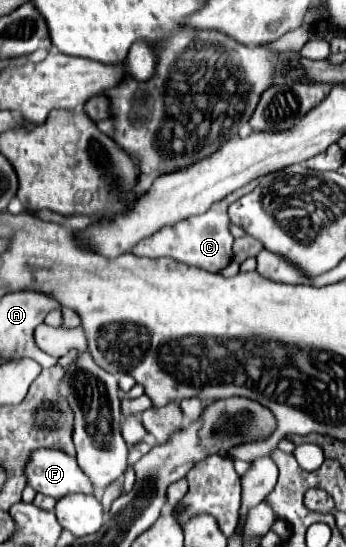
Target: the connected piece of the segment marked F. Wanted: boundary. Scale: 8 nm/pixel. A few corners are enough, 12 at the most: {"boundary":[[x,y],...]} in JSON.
{"boundary":[[55,449],[29,455],[35,493],[61,499],[93,493],[75,457]]}

